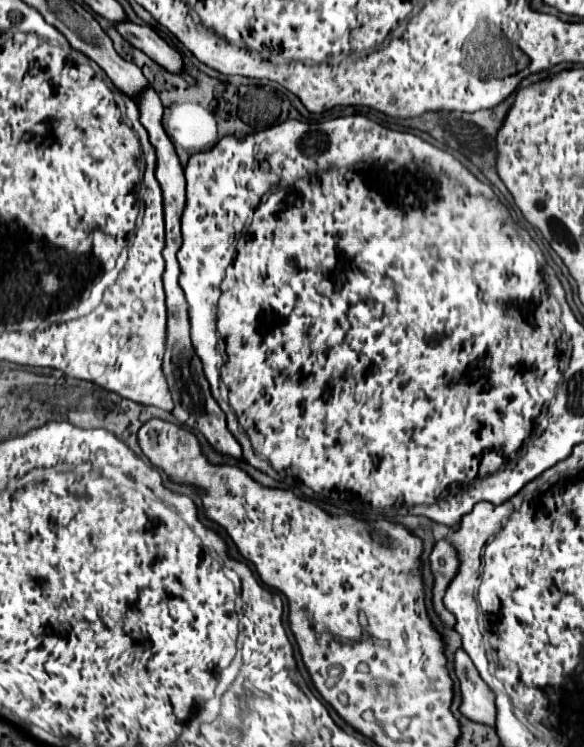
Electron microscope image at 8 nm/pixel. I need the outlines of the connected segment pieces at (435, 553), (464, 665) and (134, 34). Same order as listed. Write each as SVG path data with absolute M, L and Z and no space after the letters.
M442 539L434 545L432 549L432 575L434 575L434 589L432 589L432 603L434 603L434 611L438 613L440 621L452 629L456 619L450 611L446 611L444 603L442 603L442 597L444 597L444 591L448 587L448 583L452 581L452 577L456 575L456 569L458 569L458 557L456 557L456 551L452 549L452 545Z
M462 649L454 653L454 673L460 681L460 713L476 723L494 725L496 721L496 707L494 707L494 693L490 687L480 679L474 663L464 655Z
M120 21L114 25L116 31L130 41L136 49L144 51L152 61L162 65L170 73L182 71L182 57L148 25L136 25L132 21Z

